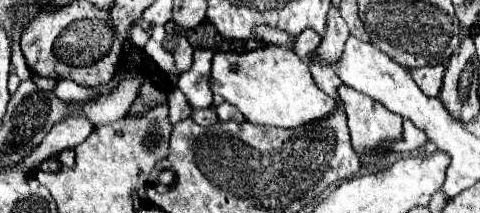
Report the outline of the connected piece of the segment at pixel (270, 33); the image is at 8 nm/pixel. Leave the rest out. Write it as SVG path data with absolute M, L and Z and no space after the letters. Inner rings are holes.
M258 27L256 33L258 33L258 39L264 39L266 43L272 43L272 45L292 47L292 41L294 41L294 37L290 37L288 33L278 31L278 29L270 29L270 27Z

